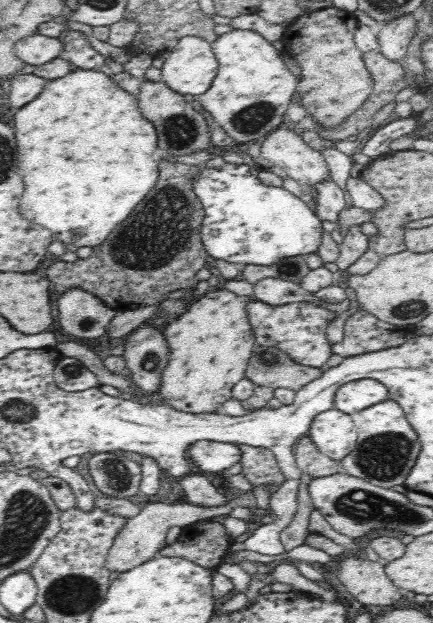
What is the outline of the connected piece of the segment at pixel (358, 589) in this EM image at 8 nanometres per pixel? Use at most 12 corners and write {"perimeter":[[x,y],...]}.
{"perimeter":[[341,559],[337,577],[366,606],[390,606],[404,594],[383,561]]}

